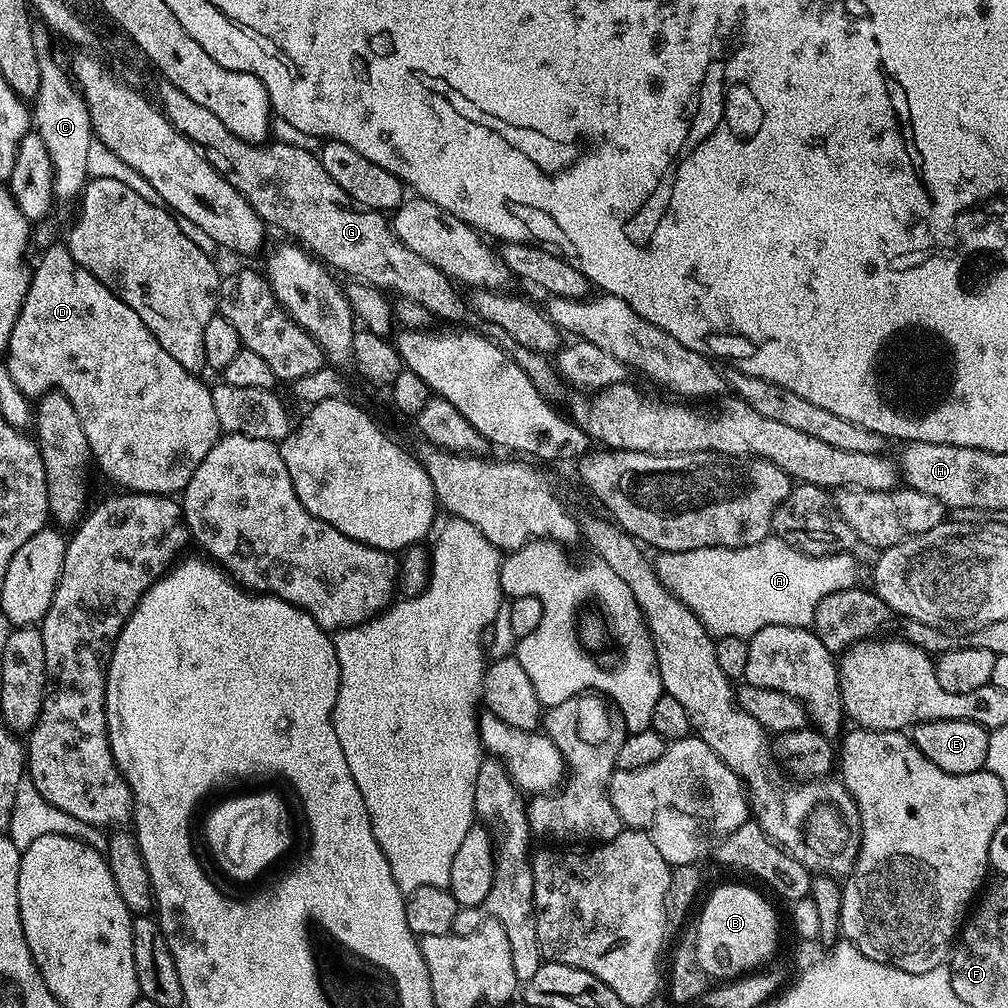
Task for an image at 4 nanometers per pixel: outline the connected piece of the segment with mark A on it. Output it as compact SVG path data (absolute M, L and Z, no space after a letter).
M770 534L754 546L661 553L654 571L713 637L747 639L768 625L809 627L822 598L857 585L858 564L852 555L846 551L812 556Z

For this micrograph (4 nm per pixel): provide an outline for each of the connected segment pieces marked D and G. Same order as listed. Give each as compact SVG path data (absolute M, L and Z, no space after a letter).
M63 243L50 245L48 252L41 254L36 269L34 267L31 269L22 310L14 322L14 330L10 330L6 363L10 378L14 378L14 386L18 386L18 390L22 390L24 396L39 398L45 392L55 390L66 394L66 398L70 398L70 406L74 406L74 410L78 410L78 418L82 418L82 430L86 430L88 451L94 457L95 465L97 462L101 470L114 483L121 484L121 489L170 497L183 493L190 478L194 478L194 470L198 470L198 466L202 466L202 458L206 458L206 454L210 454L210 450L216 445L216 441L221 435L218 414L214 414L211 387L207 383L204 385L200 381L199 375L178 366L178 362L174 362L174 358L170 358L170 354L166 354L166 350L162 350L162 346L158 346L158 338L154 338L154 334L150 334L150 330L146 330L146 322L142 322L142 318L138 318L138 314L134 314L134 310L130 310L130 306L126 306L126 302L119 300L108 287L102 282L98 282L98 278L94 278L94 274L90 274L85 268L75 264L72 261L72 255Z
M167 82L161 85L158 104L164 117L171 122L174 130L178 130L178 134L182 134L203 152L210 166L214 166L214 170L218 170L218 174L222 174L222 178L226 178L226 182L230 182L230 186L238 190L238 194L264 219L265 225L272 227L273 224L274 227L281 228L288 235L285 237L303 246L329 269L337 273L345 272L353 281L371 285L385 294L396 292L397 297L412 299L431 312L433 317L441 316L444 320L463 318L466 300L456 293L457 285L442 270L438 270L438 266L430 266L426 258L414 254L410 246L402 243L392 233L385 213L375 212L354 202L354 198L350 198L350 194L346 194L346 190L342 190L342 186L338 186L338 182L334 182L334 178L330 178L330 174L322 170L322 162L317 153L298 150L298 146L286 146L279 142L247 144L242 138L230 134L230 130L226 130L226 126L222 126L222 122L218 122L218 118L214 118L210 110L206 110L206 106L198 106L194 98L186 98L186 94L178 90L178 86Z

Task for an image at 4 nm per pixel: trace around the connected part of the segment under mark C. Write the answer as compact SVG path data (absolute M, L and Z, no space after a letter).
M43 26L33 27L32 38L36 47L38 60L38 94L31 109L30 116L34 121L34 130L46 142L46 154L50 154L52 163L52 190L57 197L75 201L84 191L84 185L89 179L86 168L86 158L94 141L90 114L83 96L80 95L69 73L52 57L48 49L50 33Z

